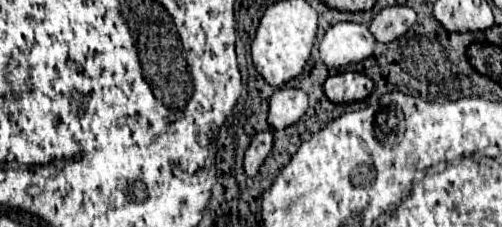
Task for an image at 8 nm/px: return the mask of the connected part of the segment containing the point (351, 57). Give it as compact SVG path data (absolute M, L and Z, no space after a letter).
M335 23L319 45L321 61L327 67L345 67L359 63L373 55L375 37L365 25L359 23Z

